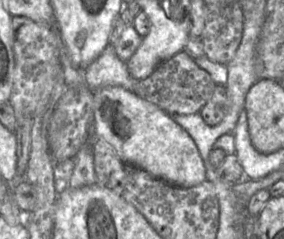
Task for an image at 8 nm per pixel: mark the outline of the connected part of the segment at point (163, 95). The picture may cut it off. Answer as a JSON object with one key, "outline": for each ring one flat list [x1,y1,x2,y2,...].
{"outline":[[183,51,162,62,150,76,138,81,132,92,170,116,190,115,200,113,214,94,216,86,211,76,196,64,195,59]]}

